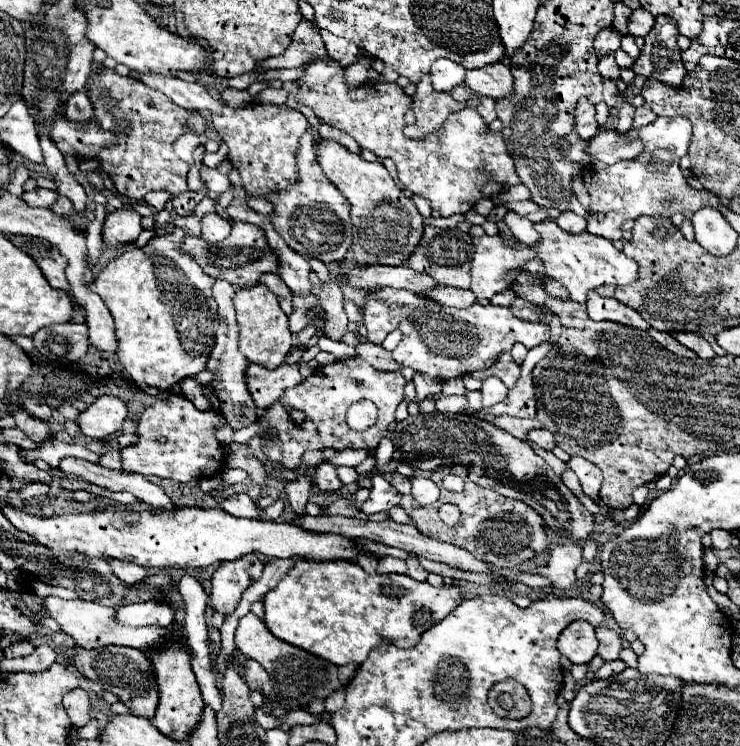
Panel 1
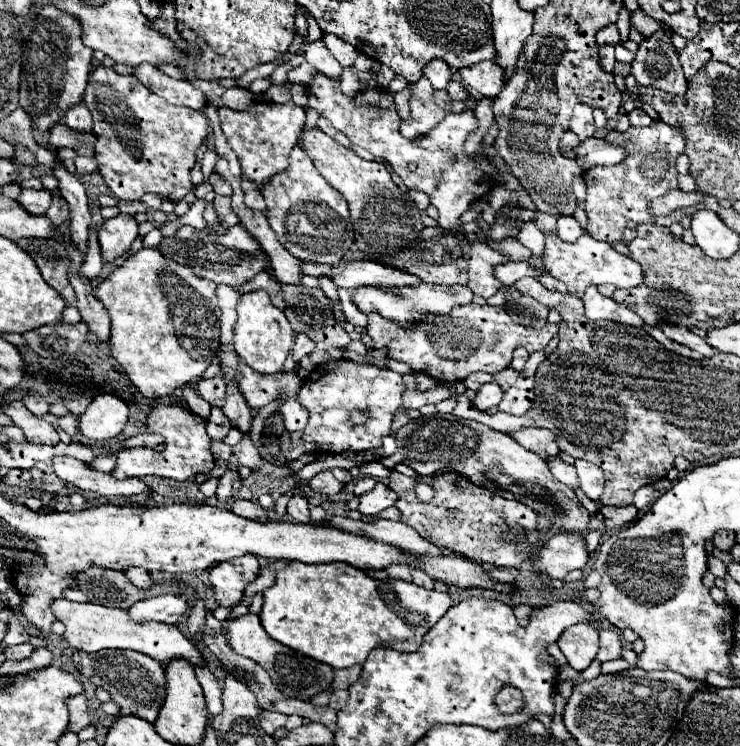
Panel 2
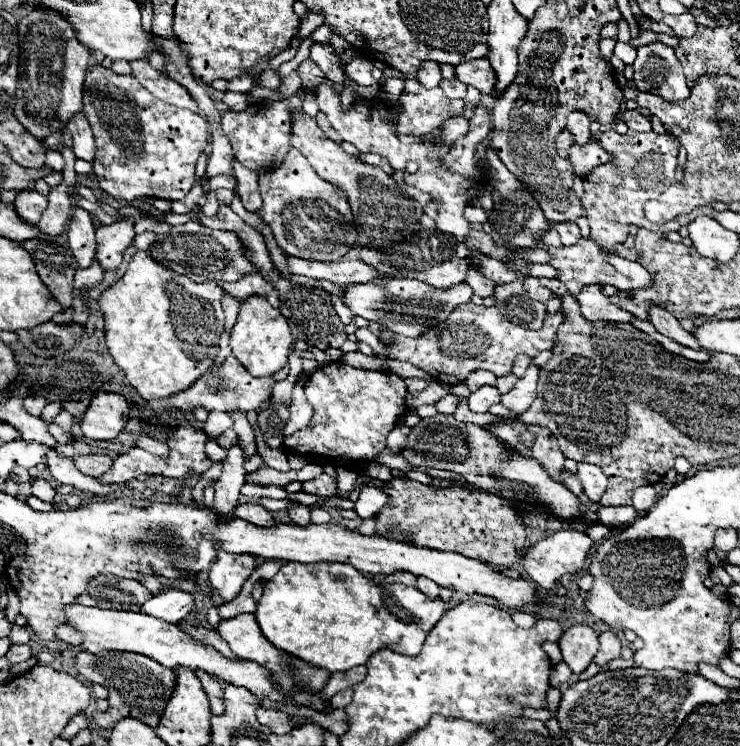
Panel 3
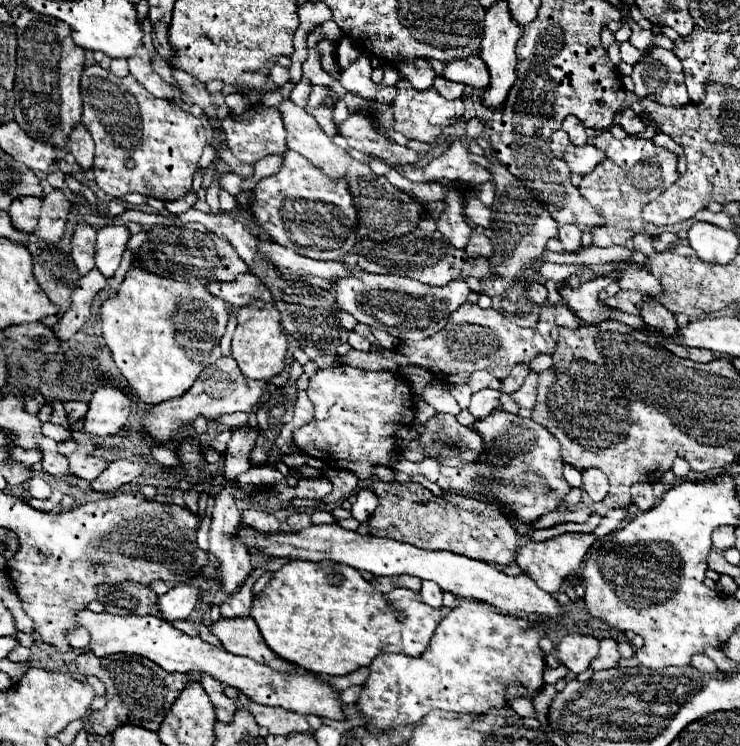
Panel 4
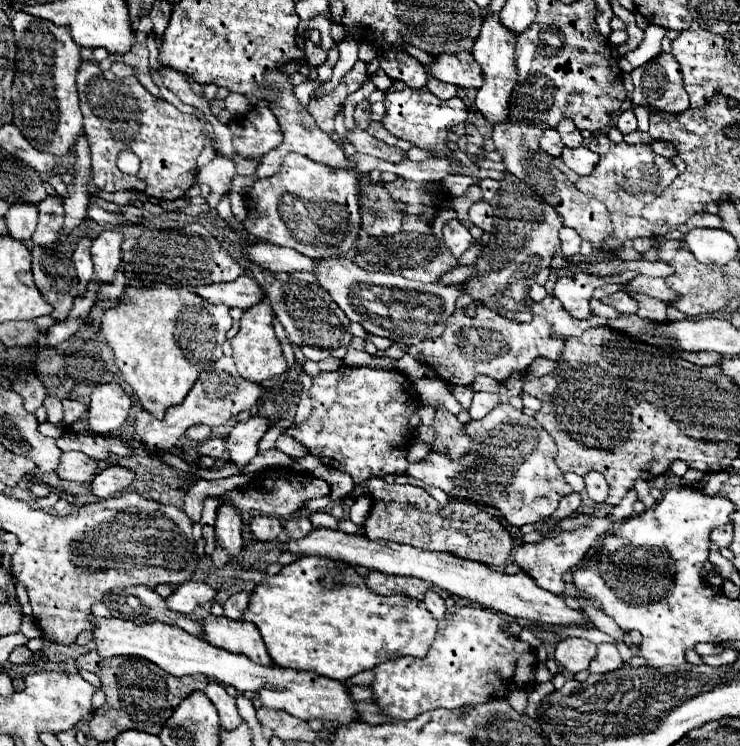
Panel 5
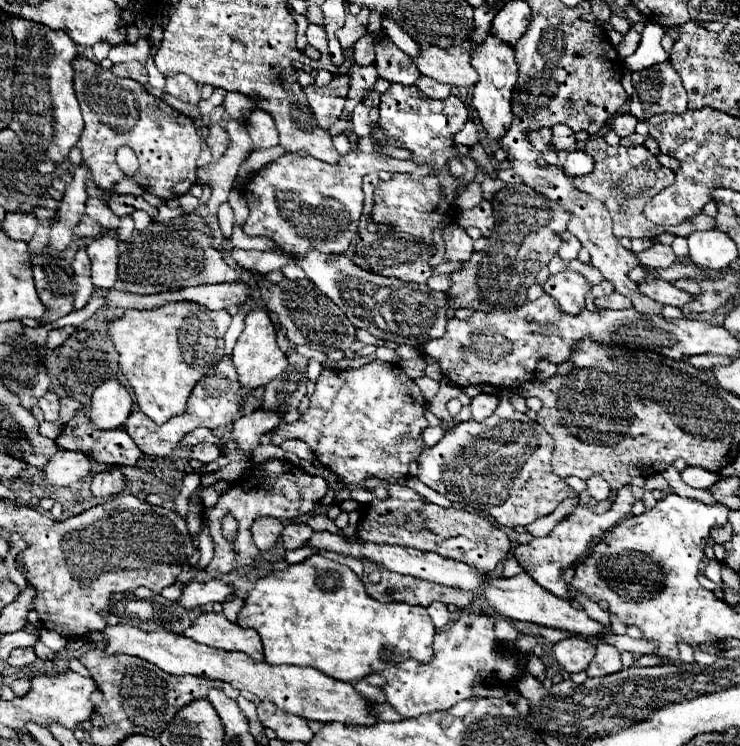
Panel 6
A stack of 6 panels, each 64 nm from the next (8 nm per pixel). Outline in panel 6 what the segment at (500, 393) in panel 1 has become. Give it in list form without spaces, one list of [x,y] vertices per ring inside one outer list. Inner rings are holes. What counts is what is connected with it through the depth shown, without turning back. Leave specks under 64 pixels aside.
[[[482,392],[482,394],[474,396],[472,404],[470,404],[470,408],[472,408],[472,420],[476,420],[476,422],[486,420],[496,410],[496,406],[498,406],[498,398],[492,396],[492,394],[484,394]]]

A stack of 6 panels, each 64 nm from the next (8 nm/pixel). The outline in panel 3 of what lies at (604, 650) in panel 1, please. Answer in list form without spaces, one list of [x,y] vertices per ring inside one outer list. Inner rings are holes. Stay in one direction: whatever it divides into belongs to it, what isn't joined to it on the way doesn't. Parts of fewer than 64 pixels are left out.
[[[602,632],[600,634],[600,650],[598,650],[594,662],[598,666],[606,668],[608,662],[614,658],[620,658],[620,640],[614,632]]]

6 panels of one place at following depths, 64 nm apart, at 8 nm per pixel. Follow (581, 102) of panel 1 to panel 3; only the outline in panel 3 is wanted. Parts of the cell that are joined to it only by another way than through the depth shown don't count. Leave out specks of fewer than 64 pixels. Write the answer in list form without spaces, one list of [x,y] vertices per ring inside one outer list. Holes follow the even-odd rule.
[[[576,110],[576,112],[572,112],[568,116],[566,128],[572,132],[576,144],[586,144],[592,138],[592,134],[590,134],[590,122],[592,122],[590,116],[580,112],[580,110]]]

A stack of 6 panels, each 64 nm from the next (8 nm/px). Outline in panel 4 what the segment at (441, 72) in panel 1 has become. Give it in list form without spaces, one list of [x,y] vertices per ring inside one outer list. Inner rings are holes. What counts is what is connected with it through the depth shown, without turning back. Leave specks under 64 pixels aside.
[[[416,60],[416,62],[398,62],[396,68],[402,72],[402,76],[418,90],[426,90],[434,86],[436,72],[426,60]]]

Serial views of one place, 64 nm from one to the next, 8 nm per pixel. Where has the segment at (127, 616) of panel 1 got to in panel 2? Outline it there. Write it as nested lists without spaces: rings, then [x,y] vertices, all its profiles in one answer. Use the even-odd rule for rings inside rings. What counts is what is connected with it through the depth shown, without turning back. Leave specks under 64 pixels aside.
[[[166,594],[166,596],[154,596],[148,600],[140,600],[132,604],[126,612],[136,622],[156,620],[162,624],[176,624],[186,610],[188,610],[188,602],[182,596]]]

